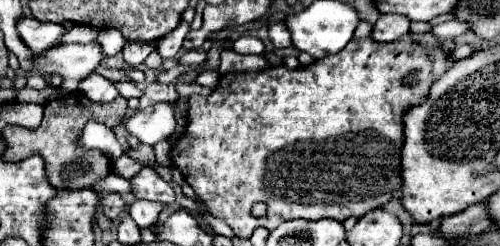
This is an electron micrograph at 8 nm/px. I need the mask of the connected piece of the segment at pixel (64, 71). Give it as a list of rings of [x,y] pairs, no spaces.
[[[97,42],[89,44],[61,44],[53,46],[45,54],[37,54],[37,70],[45,76],[59,74],[63,78],[63,90],[75,92],[77,84],[87,78],[101,64],[103,52]]]

